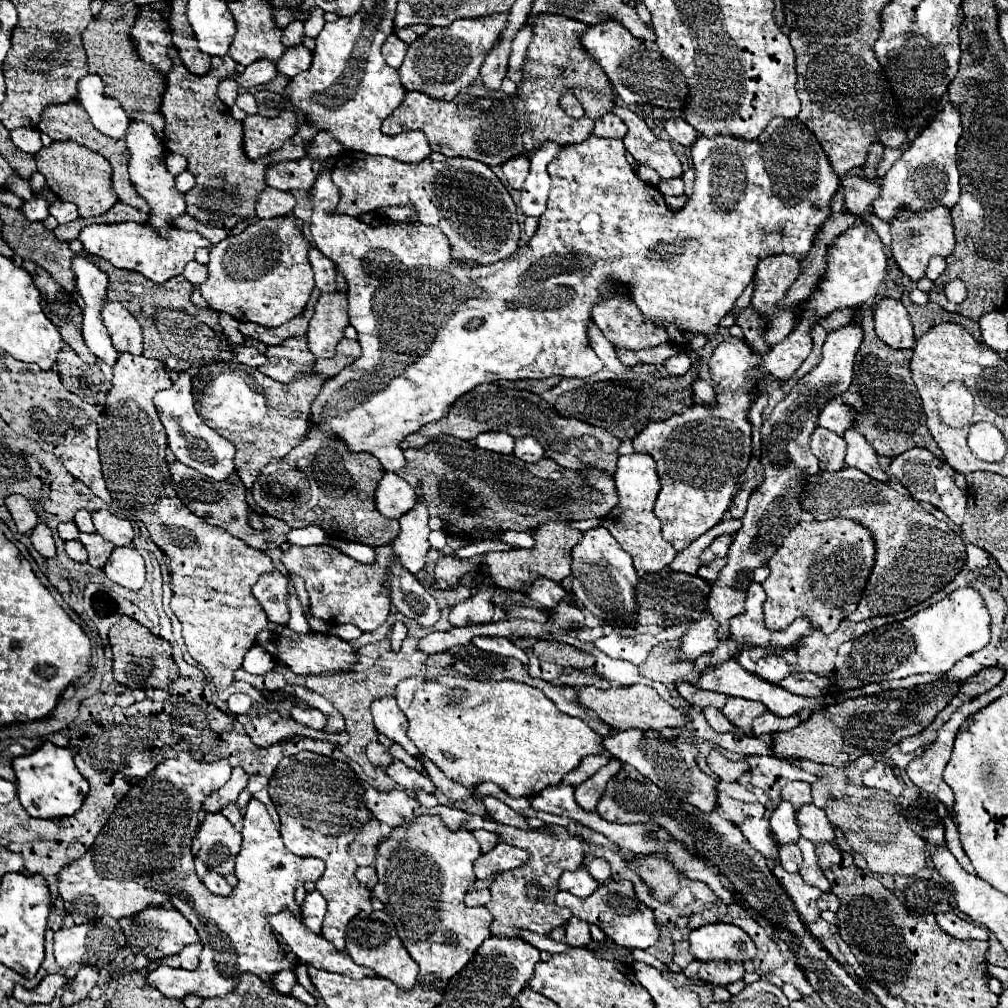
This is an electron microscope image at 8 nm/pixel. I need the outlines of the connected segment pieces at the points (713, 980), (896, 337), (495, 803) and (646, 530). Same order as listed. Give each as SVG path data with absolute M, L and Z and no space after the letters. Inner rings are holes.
M735 960L703 962L699 970L701 980L705 980L707 984L719 984L719 986L727 986L735 980L741 980L743 974L745 974L743 962L735 962Z
M883 298L875 306L875 332L895 350L913 350L915 336L905 306L895 298Z
M485 796L483 798L483 804L487 808L487 812L497 820L497 822L503 822L507 826L515 826L515 828L529 828L527 824L527 818L523 818L519 812L511 810L507 804L503 804L501 800L493 798L493 796Z
M627 454L621 456L615 470L615 488L619 494L617 506L605 516L603 526L611 532L611 536L619 542L619 546L631 554L633 566L641 572L659 572L665 566L669 566L675 558L675 550L669 542L661 538L661 522L653 514L653 504L657 500L657 494L661 490L659 476L655 470L655 462L651 462L651 456L647 454Z

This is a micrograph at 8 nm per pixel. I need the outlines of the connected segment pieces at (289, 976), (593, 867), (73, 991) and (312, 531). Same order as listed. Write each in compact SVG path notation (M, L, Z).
M283 970L283 972L275 974L275 978L273 978L273 988L279 994L289 994L293 984L297 984L297 976L295 976L293 970Z
M595 858L587 868L589 868L591 876L593 876L597 882L601 882L601 884L611 878L611 866L609 866L609 862L603 860L603 858Z
M89 964L81 966L77 976L73 980L69 980L67 988L63 990L63 996L61 996L63 1006L73 1006L73 1004L85 1000L89 996L89 992L95 988L97 980L99 980L99 972L93 966L89 966Z
M307 526L287 532L287 542L295 546L315 546L329 544L329 536L319 526Z

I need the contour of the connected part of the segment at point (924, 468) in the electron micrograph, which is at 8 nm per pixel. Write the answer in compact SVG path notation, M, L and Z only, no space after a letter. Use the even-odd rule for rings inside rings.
M911 448L891 462L891 472L895 478L901 480L901 484L911 492L915 500L929 502L935 508L943 510L945 516L961 528L966 512L967 493L959 490L959 486L955 484L955 470L947 462L941 462L935 454L925 448Z

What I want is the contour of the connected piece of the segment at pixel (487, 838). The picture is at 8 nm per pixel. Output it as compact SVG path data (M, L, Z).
M475 830L473 836L475 836L477 842L481 844L481 850L483 850L483 852L493 850L493 848L497 846L497 842L499 842L499 836L497 836L495 832L489 832L489 830Z

